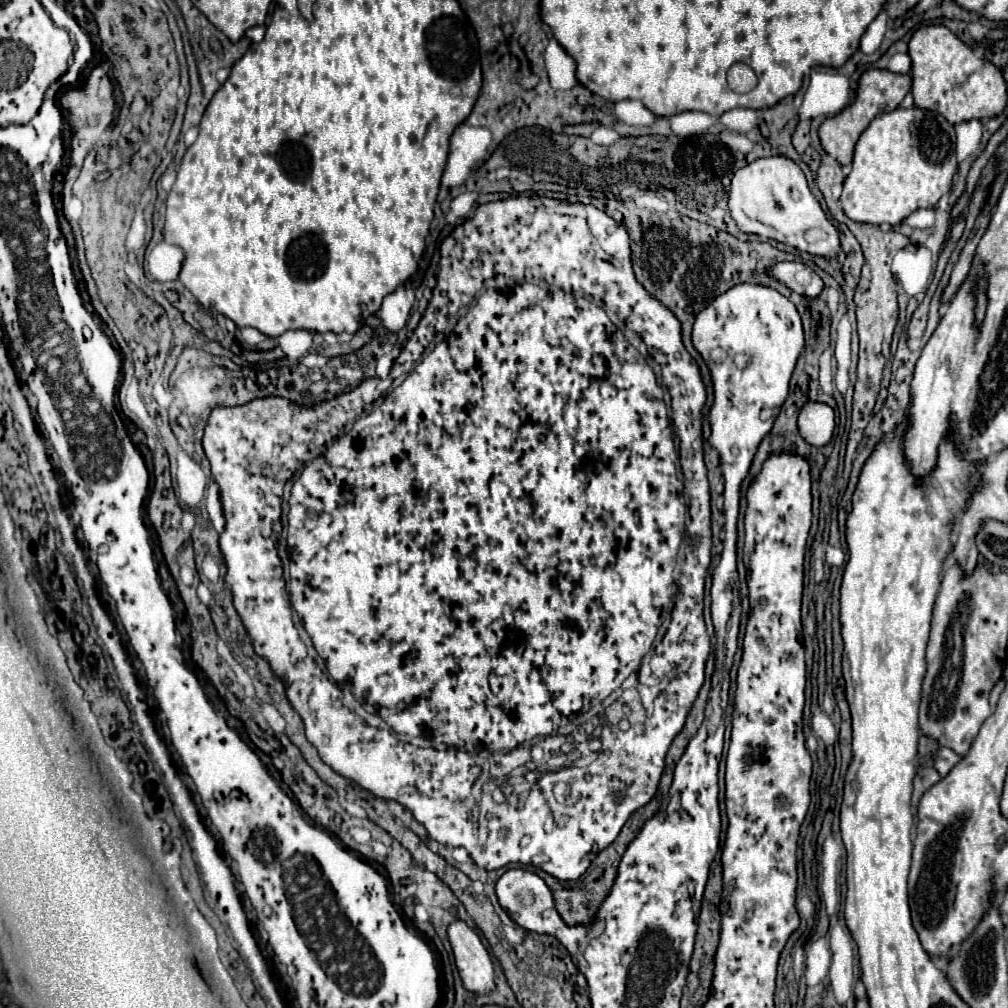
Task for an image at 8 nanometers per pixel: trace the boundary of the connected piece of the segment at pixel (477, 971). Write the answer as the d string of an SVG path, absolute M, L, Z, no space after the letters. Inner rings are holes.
M454 920L448 926L448 940L464 986L476 994L490 992L494 988L494 968L480 936L464 920Z

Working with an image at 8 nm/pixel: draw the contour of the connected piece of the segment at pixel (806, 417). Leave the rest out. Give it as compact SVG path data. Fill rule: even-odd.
M808 400L798 416L798 430L814 446L824 446L834 434L834 410L824 402Z

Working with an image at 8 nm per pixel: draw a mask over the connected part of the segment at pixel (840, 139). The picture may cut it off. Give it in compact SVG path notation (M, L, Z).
M870 68L862 74L860 82L858 82L858 90L856 90L856 102L852 102L848 108L844 108L844 112L826 118L818 130L820 140L822 140L822 148L834 158L838 160L842 166L850 166L852 158L854 158L854 146L860 138L860 134L866 130L866 126L872 122L874 116L878 116L880 112L894 110L900 106L900 102L904 100L904 96L910 92L912 88L912 76L910 74L892 74L888 70L878 70L878 68Z

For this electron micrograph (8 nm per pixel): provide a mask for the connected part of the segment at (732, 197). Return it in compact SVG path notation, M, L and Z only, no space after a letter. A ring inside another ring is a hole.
M784 156L760 158L740 168L728 190L728 210L732 220L746 234L774 238L816 256L834 256L840 240L820 202L812 196L804 172Z

